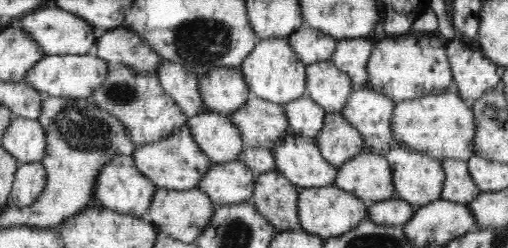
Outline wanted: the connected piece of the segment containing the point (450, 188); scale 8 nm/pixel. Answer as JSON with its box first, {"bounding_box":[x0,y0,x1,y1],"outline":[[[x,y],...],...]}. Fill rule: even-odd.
{"bounding_box":[440,159,481,206],"outline":[[[443,159],[441,167],[445,171],[445,184],[440,196],[442,200],[468,206],[481,193],[471,179],[467,161]]]}

